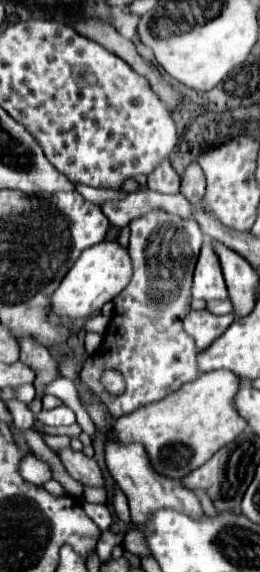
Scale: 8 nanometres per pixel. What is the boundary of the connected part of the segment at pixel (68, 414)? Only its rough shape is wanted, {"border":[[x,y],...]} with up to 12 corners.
{"border":[[70,407],[42,409],[36,419],[44,425],[72,425],[76,415]]}

